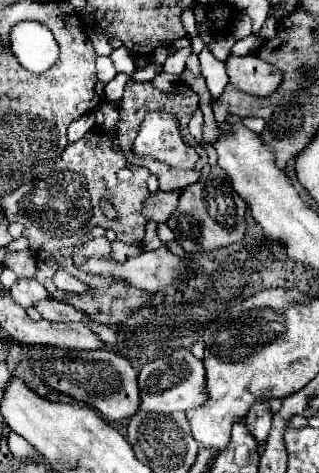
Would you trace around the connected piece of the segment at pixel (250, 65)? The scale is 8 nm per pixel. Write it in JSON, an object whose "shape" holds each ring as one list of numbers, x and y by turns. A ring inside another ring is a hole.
{"shape":[[254,54,242,58,230,56,226,60,226,70,230,84,256,98,268,98,282,82,282,72]]}

